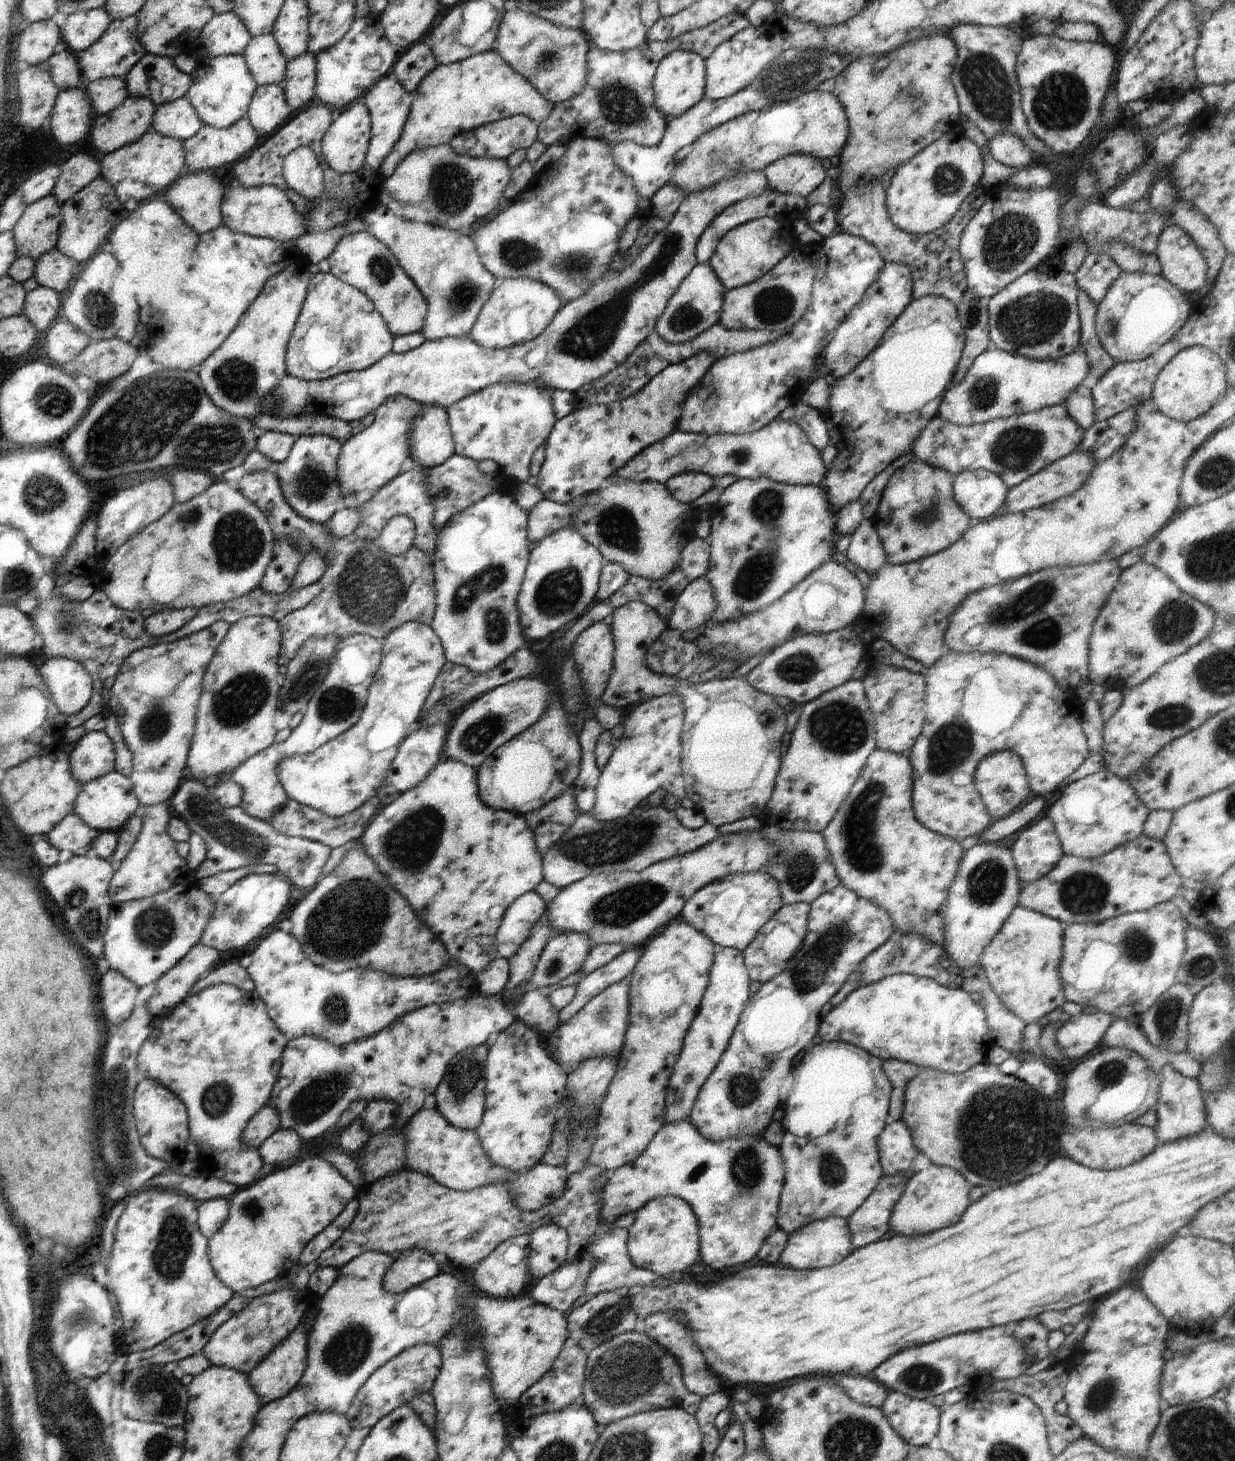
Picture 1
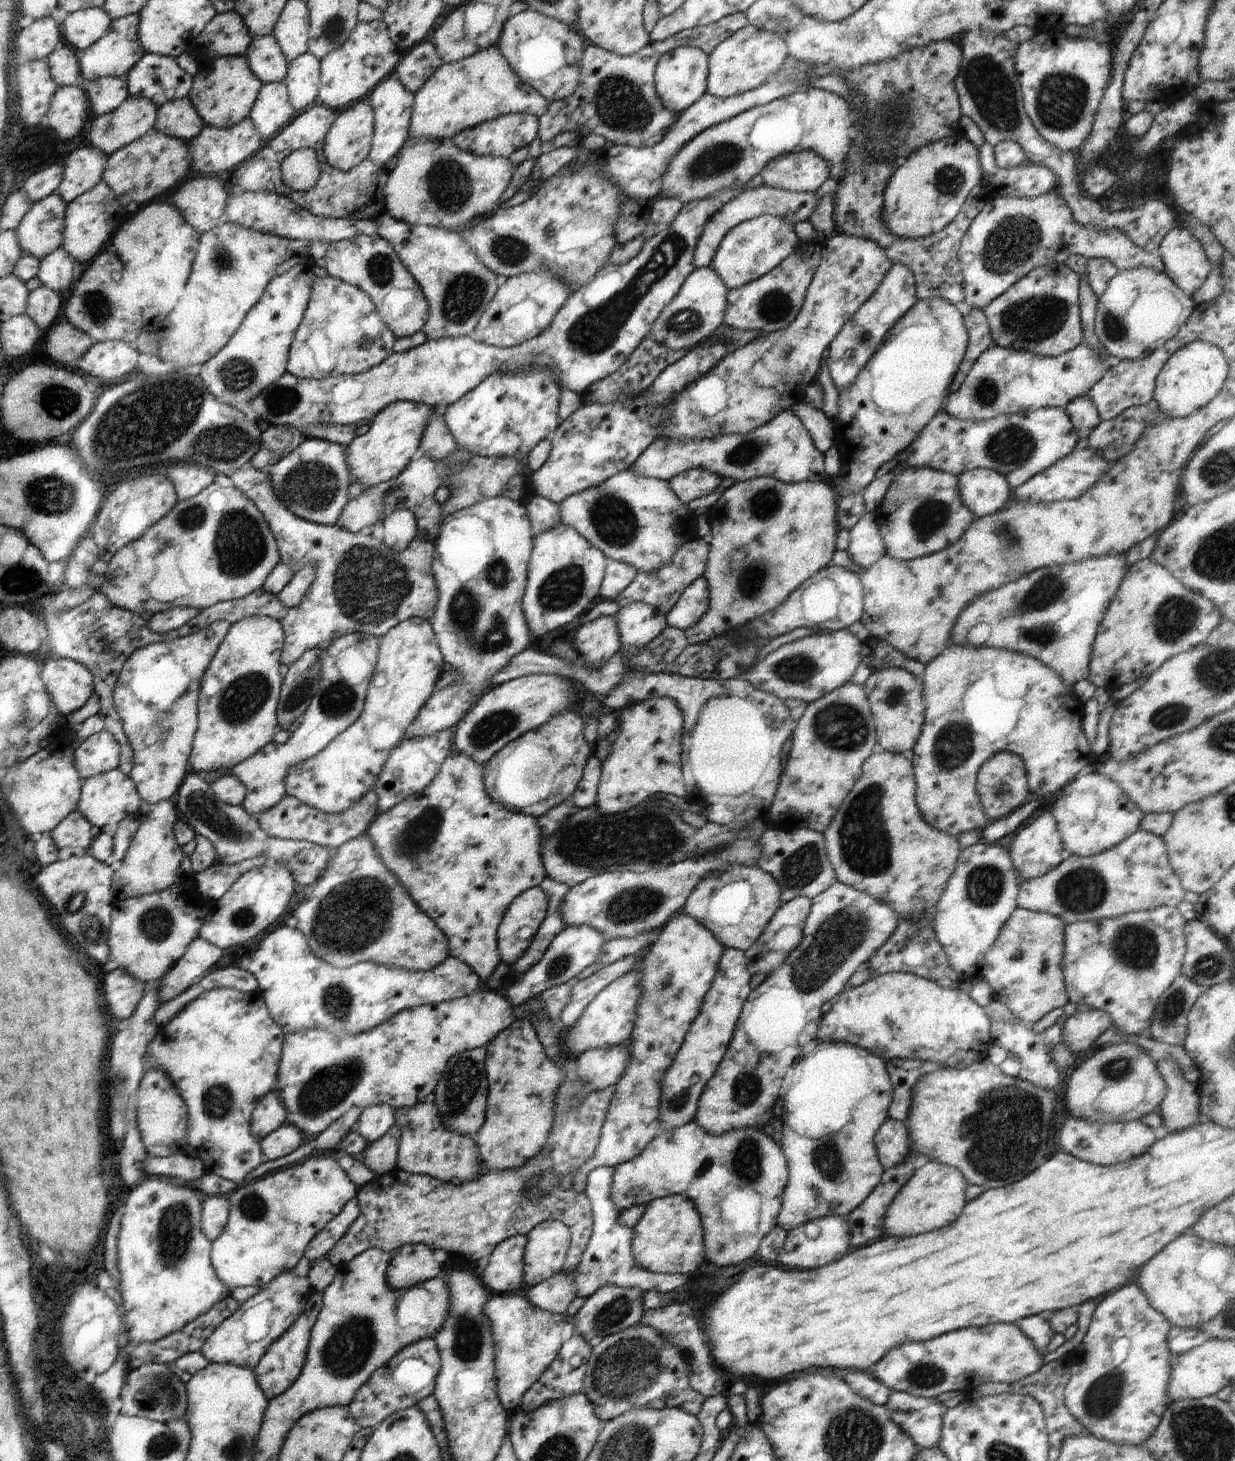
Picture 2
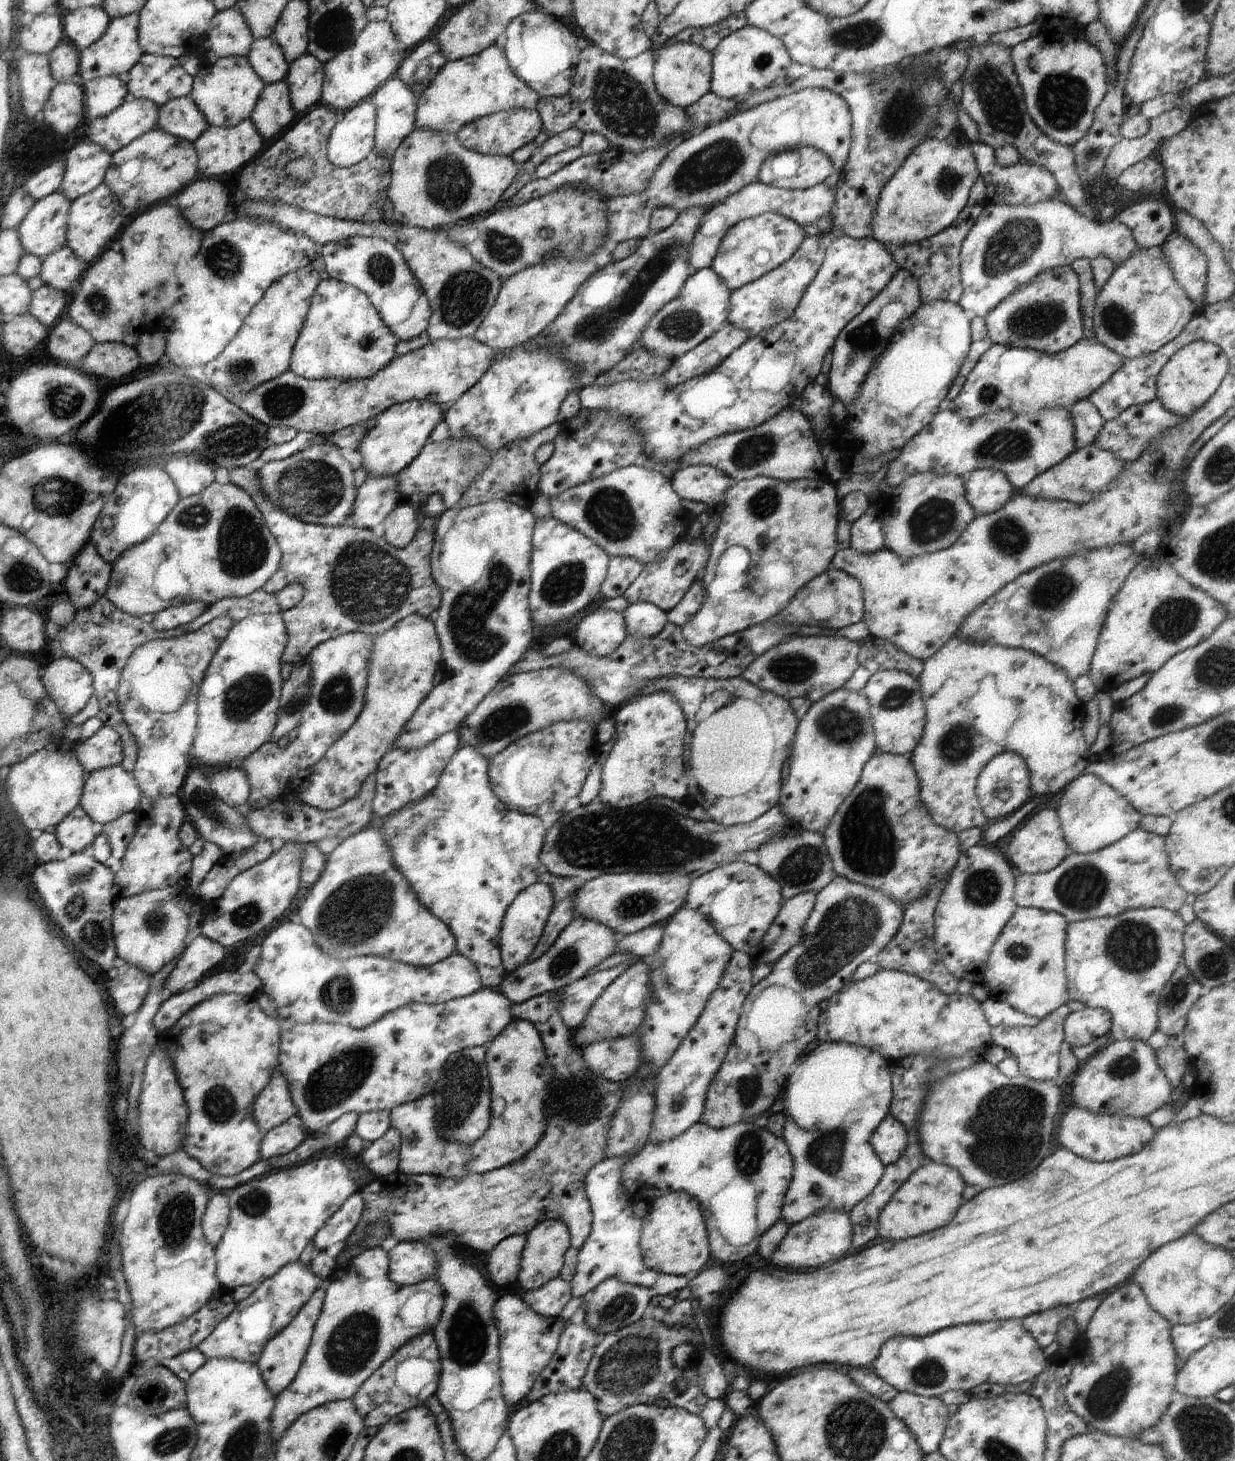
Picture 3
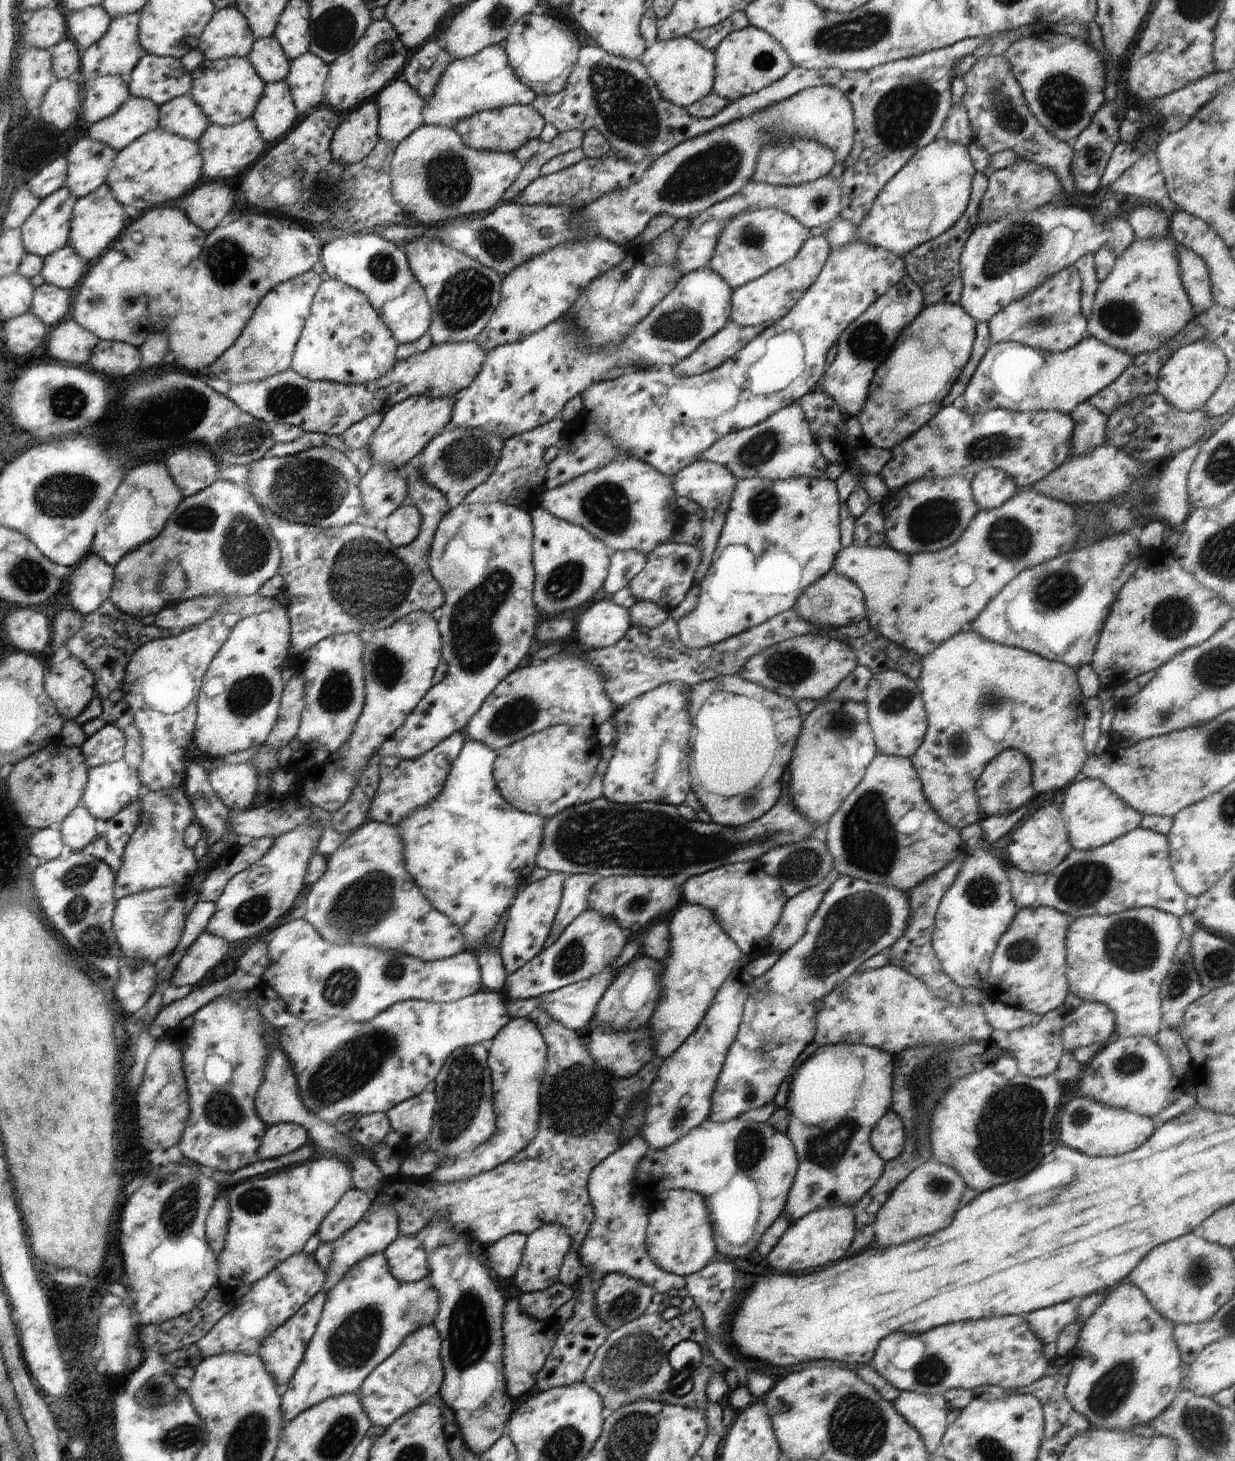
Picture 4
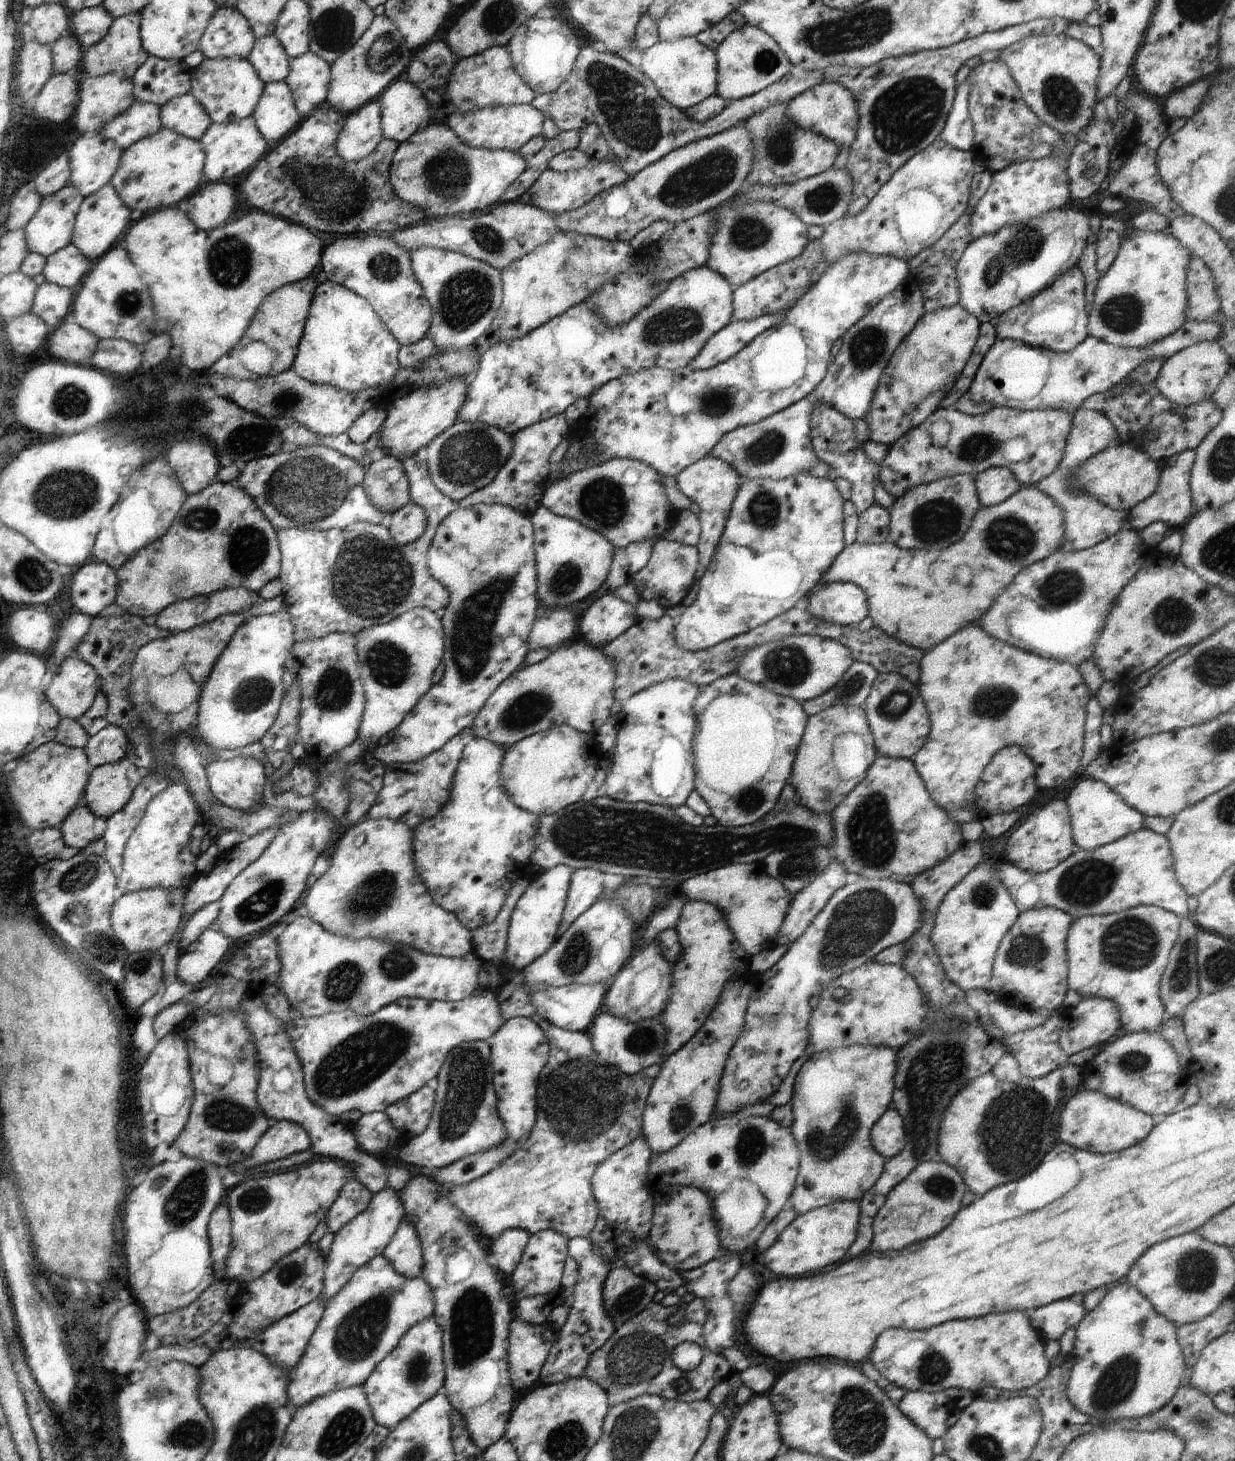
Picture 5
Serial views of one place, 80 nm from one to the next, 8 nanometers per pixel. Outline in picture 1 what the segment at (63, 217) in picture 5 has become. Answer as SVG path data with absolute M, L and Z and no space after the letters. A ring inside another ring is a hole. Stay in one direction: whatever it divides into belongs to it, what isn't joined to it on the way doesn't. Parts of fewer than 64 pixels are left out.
M51 194L27 205L12 232L18 257L34 260L56 247L62 204Z

